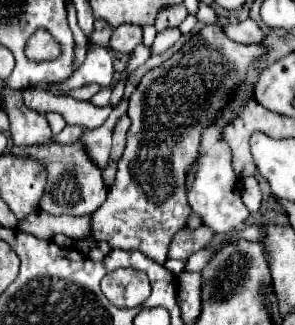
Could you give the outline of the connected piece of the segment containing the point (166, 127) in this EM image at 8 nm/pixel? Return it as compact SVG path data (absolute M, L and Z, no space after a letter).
M204 26L196 38L198 40L186 44L162 66L146 72L138 88L130 96L128 116L132 120L132 126L128 130L126 150L118 160L116 182L108 190L106 202L90 216L88 238L96 242L106 240L110 248L140 250L144 256L160 264L168 260L168 246L174 234L186 228L186 220L192 212L186 200L186 176L198 156L202 130L216 122L222 108L226 108L226 104L230 102L232 92L246 82L246 74L252 62L264 56L264 48L260 44L236 44L224 34L220 26Z

